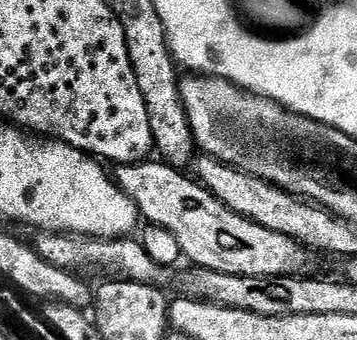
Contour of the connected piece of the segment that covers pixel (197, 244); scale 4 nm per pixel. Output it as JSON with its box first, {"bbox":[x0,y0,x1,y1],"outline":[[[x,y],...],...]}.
{"bbox":[114,161,315,277],"outline":[[[161,161],[140,162],[137,165],[117,166],[114,179],[124,194],[136,204],[141,216],[149,223],[165,227],[177,239],[181,254],[197,268],[220,271],[222,274],[250,275],[251,277],[301,276],[311,272],[315,256],[311,250],[297,244],[289,236],[279,235],[268,228],[230,211],[216,196],[195,178],[165,165]]]}

